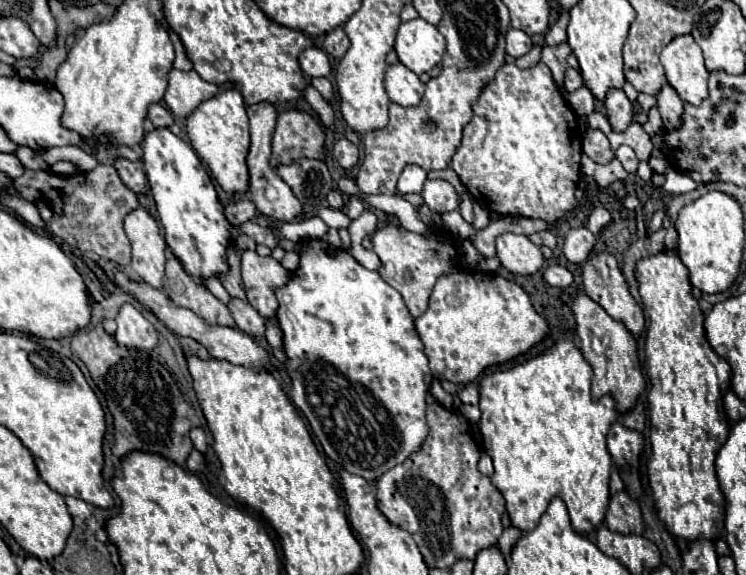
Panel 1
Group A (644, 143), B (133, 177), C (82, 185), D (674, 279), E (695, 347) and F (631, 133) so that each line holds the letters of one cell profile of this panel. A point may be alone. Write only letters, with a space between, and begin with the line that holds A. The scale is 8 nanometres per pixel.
A F
B
C
D E

